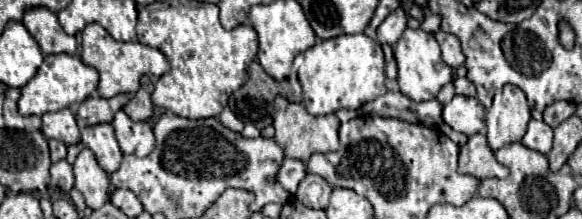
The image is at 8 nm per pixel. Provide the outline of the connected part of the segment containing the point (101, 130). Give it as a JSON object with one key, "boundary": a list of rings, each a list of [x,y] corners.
{"boundary":[[[100,123],[100,125],[86,127],[82,131],[82,143],[84,143],[84,147],[88,147],[96,155],[100,167],[106,173],[114,173],[120,167],[122,151],[116,143],[114,127],[110,123]]]}

